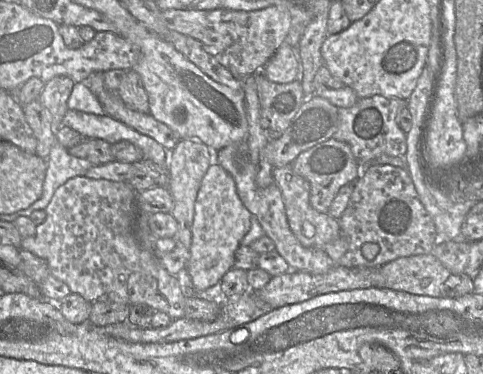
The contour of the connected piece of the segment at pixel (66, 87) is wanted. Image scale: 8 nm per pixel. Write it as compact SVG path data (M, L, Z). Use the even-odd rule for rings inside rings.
M66 76L54 77L45 83L39 96L41 104L46 107L53 121L55 130L61 127L63 118L68 109L68 99L75 82Z

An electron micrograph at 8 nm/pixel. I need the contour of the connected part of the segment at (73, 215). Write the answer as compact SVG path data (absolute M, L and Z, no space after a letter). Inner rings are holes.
M85 176L69 179L54 193L46 207L46 218L36 226L35 234L22 238L20 249L44 259L50 274L64 282L71 293L78 294L88 302L100 298L129 306L144 304L156 312L166 313L172 320L186 317L185 297L176 276L170 275L159 263L152 250L142 248L133 233L133 221L137 210L135 192L127 183L95 180Z

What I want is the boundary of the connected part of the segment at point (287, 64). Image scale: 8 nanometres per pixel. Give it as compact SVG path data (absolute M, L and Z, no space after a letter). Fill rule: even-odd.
M283 43L260 72L271 82L288 84L298 80L302 64L297 60L297 51Z

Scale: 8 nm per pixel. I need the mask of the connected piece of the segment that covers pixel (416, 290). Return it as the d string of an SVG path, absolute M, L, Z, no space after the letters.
M432 254L397 258L380 268L381 288L414 295L440 297L450 272Z

